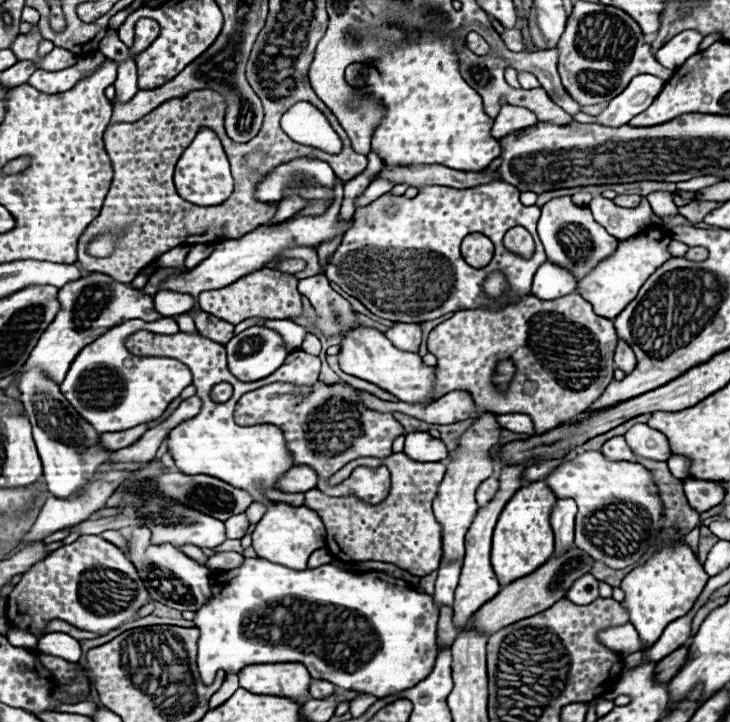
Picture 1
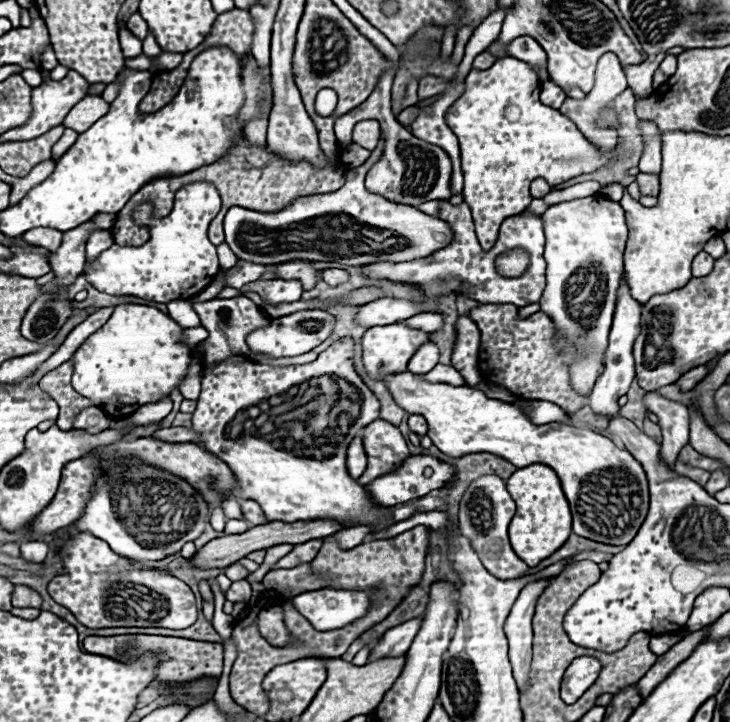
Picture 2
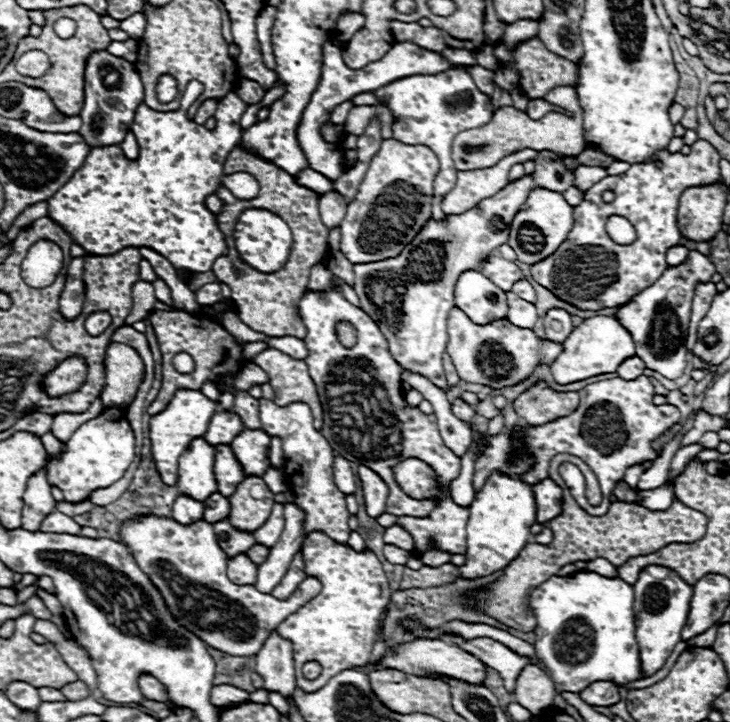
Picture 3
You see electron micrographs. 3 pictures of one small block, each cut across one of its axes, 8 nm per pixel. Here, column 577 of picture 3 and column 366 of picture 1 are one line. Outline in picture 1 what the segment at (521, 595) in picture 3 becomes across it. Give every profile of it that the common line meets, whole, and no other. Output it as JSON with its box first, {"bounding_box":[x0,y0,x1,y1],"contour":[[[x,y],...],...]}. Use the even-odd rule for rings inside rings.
{"bounding_box":[304,452,446,576],"contour":[[[398,452],[388,458],[358,458],[346,464],[342,474],[350,474],[362,462],[384,464],[392,474],[390,494],[380,504],[366,504],[354,494],[326,496],[316,488],[306,492],[304,506],[316,510],[326,524],[326,548],[340,562],[392,562],[416,576],[434,572],[442,558],[442,534],[432,514],[432,500],[438,494],[446,466],[442,462],[416,462],[404,452]]]}

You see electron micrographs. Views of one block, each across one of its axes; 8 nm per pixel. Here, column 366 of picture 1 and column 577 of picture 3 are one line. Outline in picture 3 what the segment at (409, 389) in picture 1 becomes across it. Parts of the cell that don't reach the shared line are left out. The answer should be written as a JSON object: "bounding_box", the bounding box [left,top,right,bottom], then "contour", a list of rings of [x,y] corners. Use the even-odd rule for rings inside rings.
{"bounding_box":[550,316,636,384],"contour":[[[594,316],[574,328],[572,334],[562,342],[562,352],[552,362],[550,370],[558,384],[572,384],[590,376],[616,372],[618,364],[630,356],[636,356],[636,350],[626,328],[622,328],[622,324],[618,324],[618,320],[612,316]]]}

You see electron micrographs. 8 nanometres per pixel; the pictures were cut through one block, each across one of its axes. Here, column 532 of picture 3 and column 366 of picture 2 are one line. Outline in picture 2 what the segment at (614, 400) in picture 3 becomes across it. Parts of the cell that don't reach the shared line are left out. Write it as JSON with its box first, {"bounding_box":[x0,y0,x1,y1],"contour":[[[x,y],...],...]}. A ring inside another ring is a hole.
{"bounding_box":[358,420,410,486],"contour":[[[374,420],[372,424],[368,424],[362,434],[362,444],[368,456],[368,466],[364,474],[358,478],[358,484],[362,486],[398,468],[402,460],[410,456],[400,430],[386,420]]]}

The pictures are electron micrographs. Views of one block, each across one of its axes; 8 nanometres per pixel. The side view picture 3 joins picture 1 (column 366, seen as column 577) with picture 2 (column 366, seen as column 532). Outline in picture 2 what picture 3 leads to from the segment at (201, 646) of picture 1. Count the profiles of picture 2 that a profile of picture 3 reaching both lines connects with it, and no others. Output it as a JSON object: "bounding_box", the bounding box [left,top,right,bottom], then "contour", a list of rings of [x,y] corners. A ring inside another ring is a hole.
{"bounding_box":[292,590,370,630],"contour":[[[310,590],[292,598],[292,606],[314,626],[314,630],[338,630],[366,616],[370,592],[354,590]]]}

